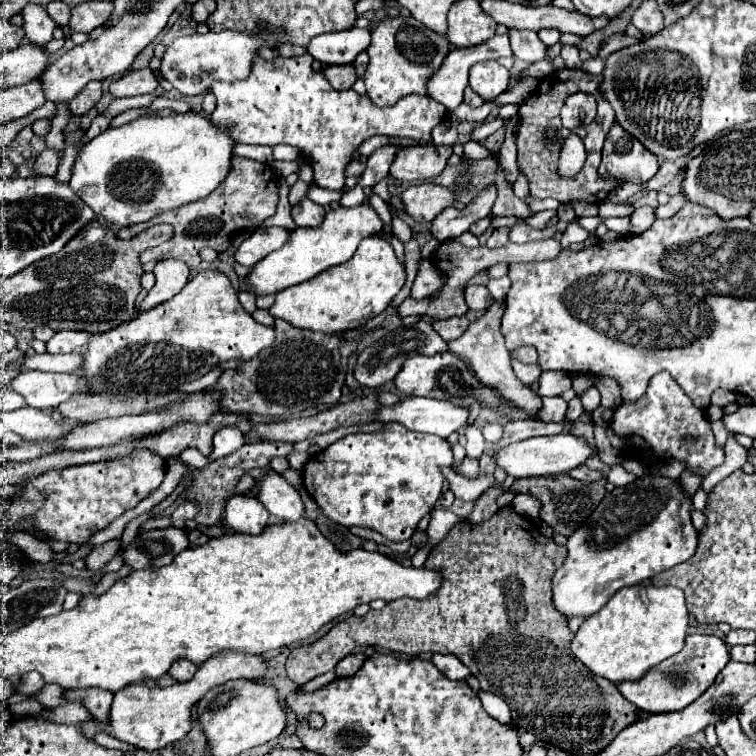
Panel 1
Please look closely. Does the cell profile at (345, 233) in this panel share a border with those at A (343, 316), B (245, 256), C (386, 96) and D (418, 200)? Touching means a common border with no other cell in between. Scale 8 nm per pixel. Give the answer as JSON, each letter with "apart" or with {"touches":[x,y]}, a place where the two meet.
{"A":{"touches":[327,268]},"B":{"touches":[272,251]},"C":"apart","D":"apart"}

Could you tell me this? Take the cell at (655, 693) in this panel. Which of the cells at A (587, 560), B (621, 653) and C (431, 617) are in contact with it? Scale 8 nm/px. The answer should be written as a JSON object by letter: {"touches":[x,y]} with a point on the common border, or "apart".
{"A":"apart","B":{"touches":[657,664]},"C":{"touches":[625,698]}}

